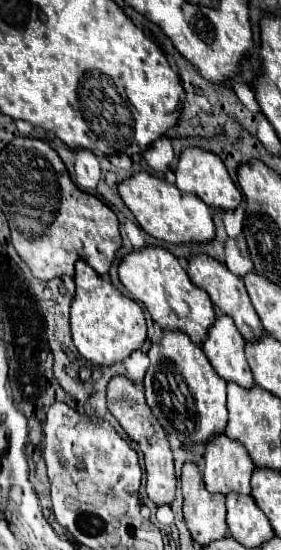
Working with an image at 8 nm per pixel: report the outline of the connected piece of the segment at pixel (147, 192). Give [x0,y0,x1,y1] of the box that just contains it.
[118,173,214,243]

